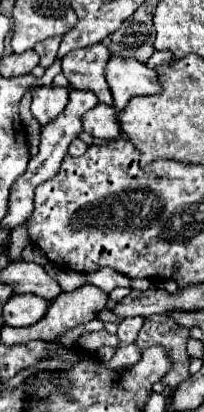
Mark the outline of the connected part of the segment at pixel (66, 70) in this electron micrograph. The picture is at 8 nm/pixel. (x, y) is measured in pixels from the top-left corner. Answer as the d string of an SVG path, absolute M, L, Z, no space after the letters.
M95 43L95 47L69 51L63 59L63 75L67 77L73 89L87 89L93 93L101 93L101 103L111 105L113 97L109 85L105 81L105 65L109 59L109 51L103 43Z

